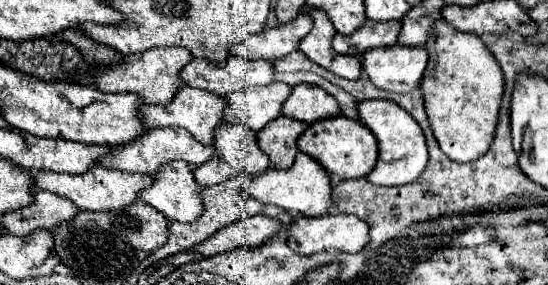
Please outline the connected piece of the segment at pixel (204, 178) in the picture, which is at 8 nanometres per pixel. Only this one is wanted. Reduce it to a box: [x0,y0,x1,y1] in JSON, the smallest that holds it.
[193,125,269,187]

